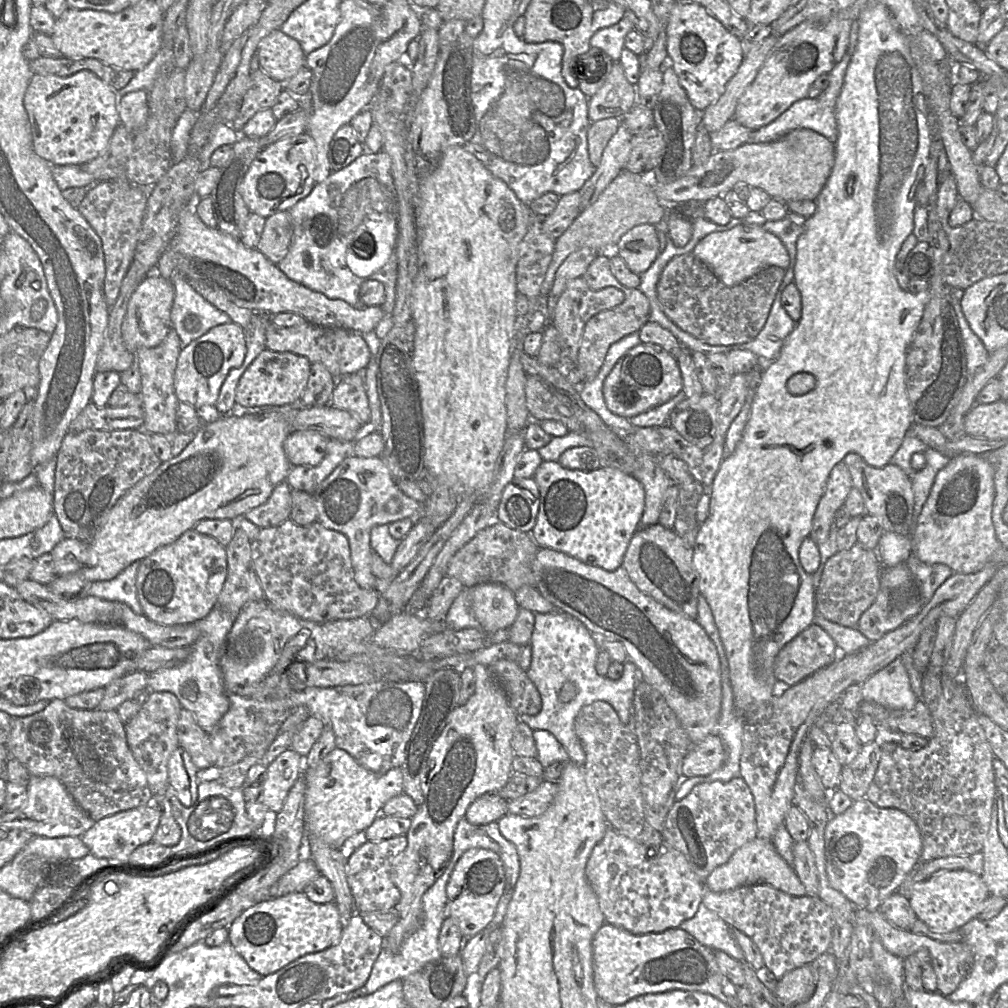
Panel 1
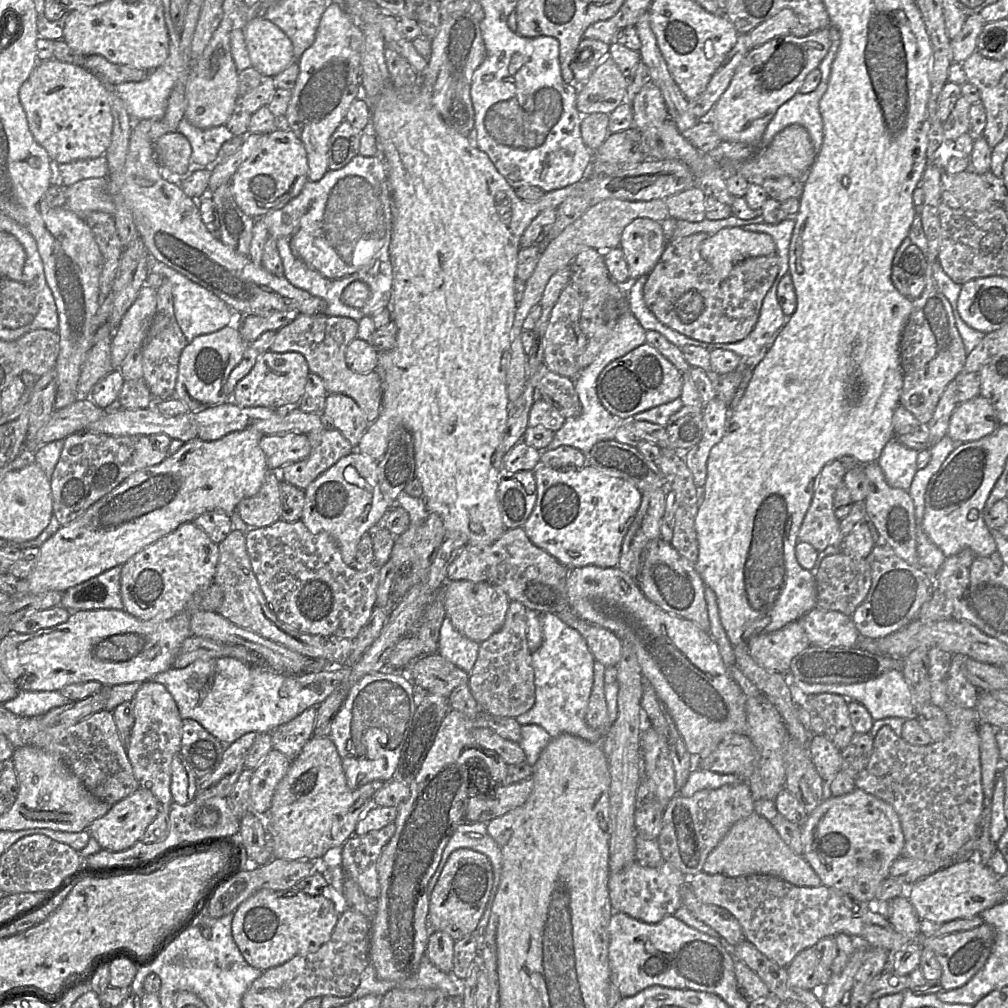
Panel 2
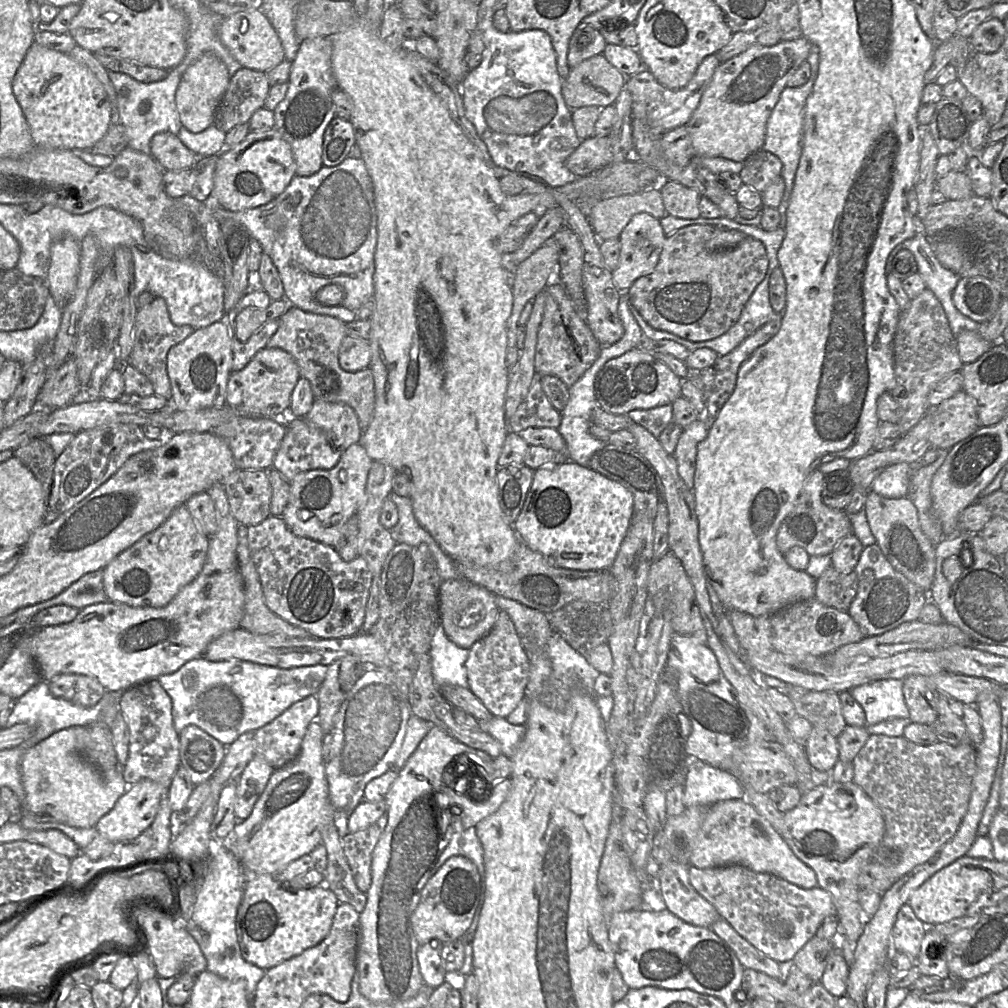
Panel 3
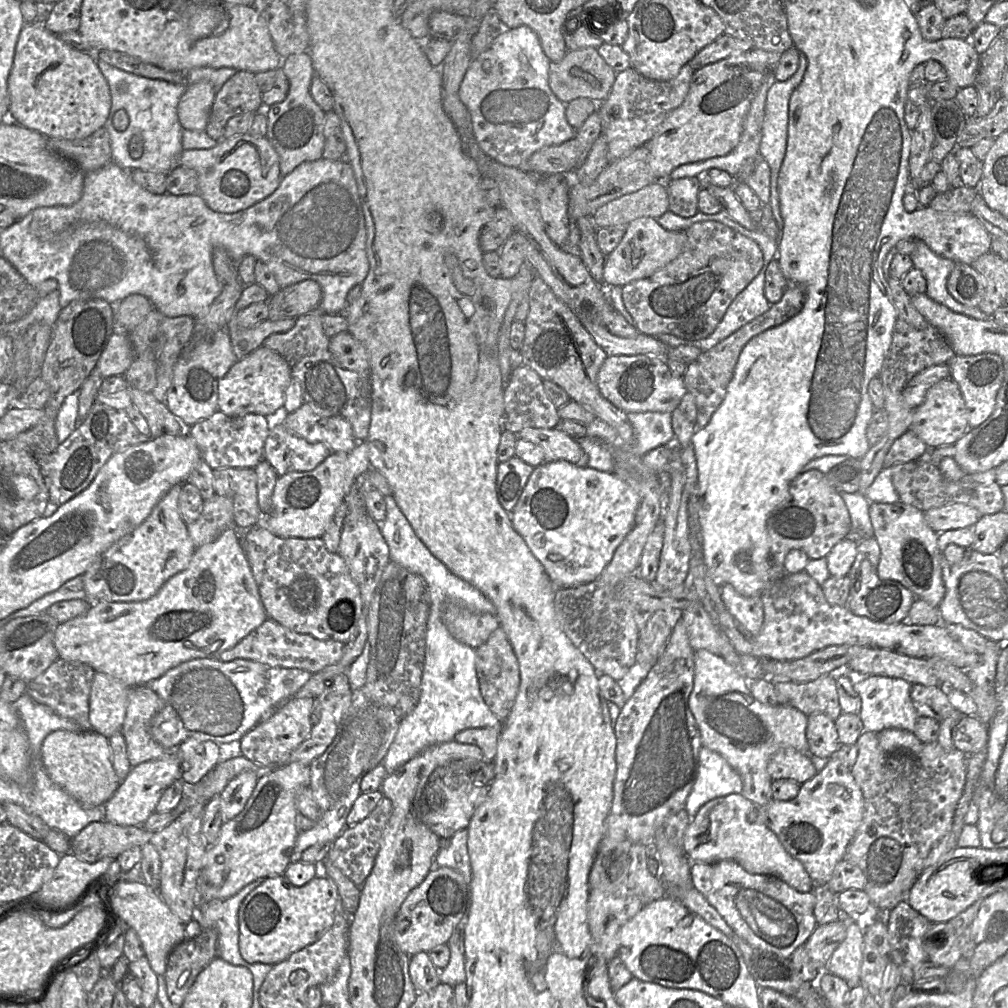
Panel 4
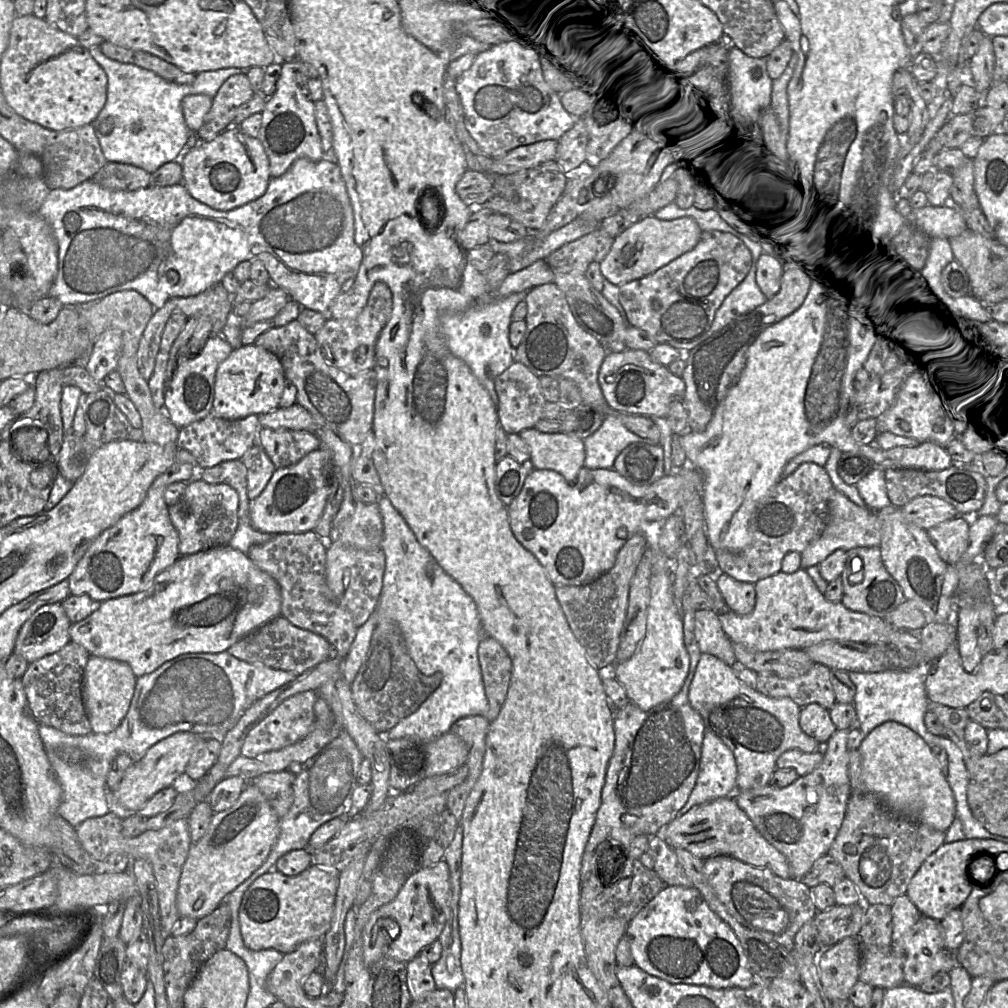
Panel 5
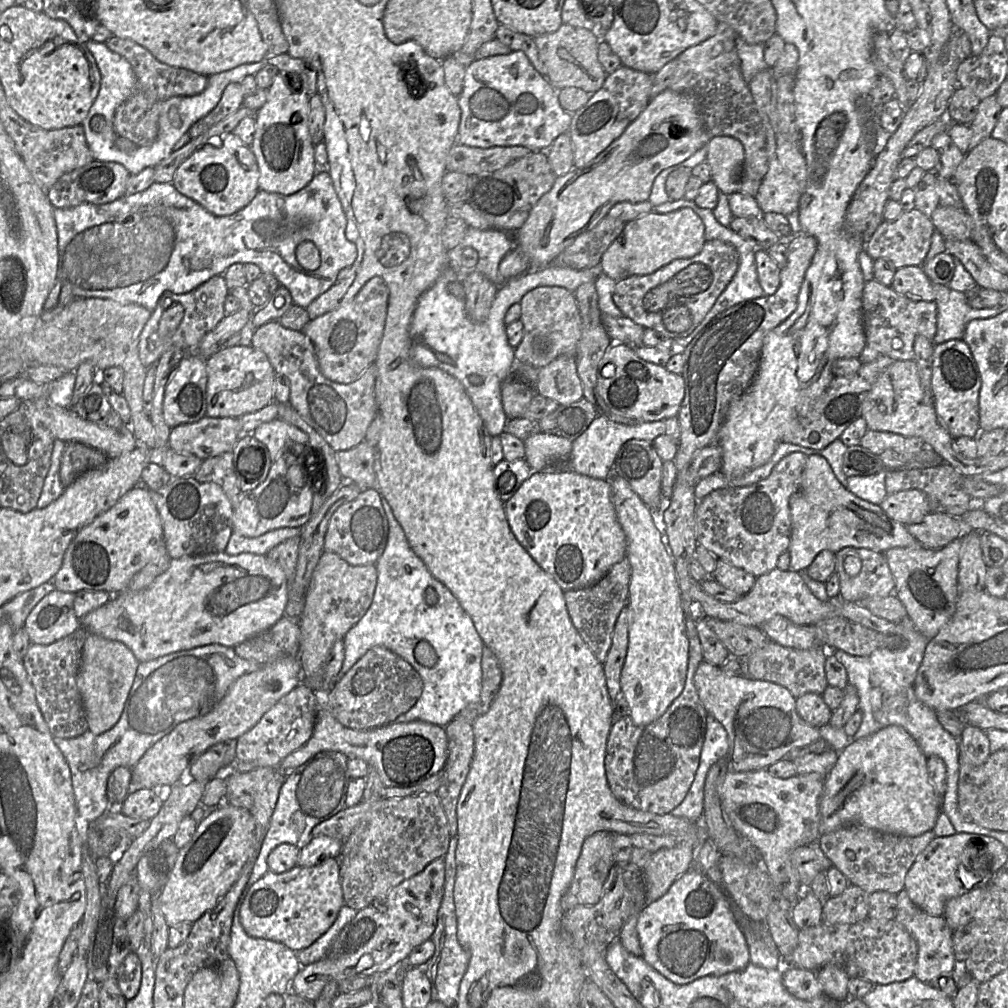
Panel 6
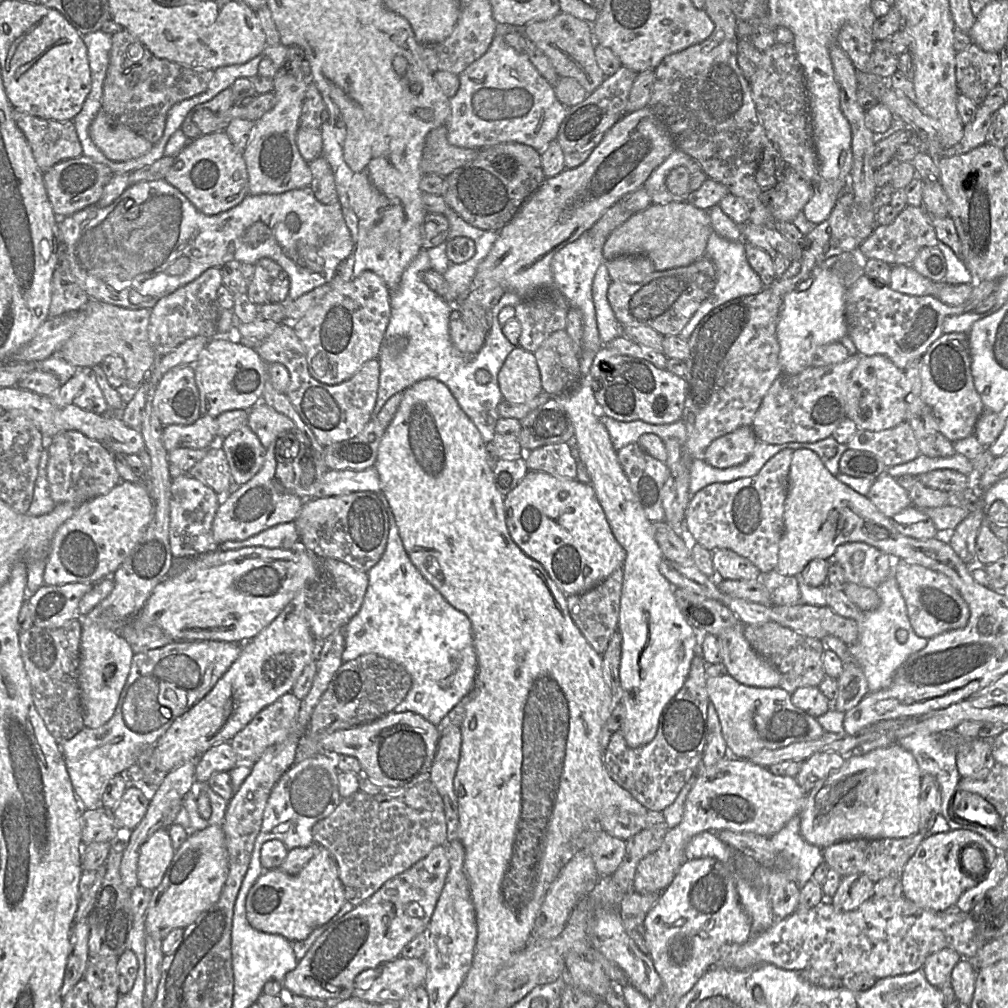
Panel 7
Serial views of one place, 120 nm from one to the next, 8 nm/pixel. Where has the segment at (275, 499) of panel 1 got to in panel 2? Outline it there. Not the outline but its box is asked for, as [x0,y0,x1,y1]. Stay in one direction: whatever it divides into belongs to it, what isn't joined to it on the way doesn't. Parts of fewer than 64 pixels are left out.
[236,471,281,528]

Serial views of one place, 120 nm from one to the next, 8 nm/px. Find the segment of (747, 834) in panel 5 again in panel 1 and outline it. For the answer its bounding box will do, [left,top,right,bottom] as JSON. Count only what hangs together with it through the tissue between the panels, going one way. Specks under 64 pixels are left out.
[705,837,806,897]

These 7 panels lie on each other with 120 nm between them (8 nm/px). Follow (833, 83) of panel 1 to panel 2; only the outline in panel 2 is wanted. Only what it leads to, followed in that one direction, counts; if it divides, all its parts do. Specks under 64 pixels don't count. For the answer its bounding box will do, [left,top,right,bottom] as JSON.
[760,28,840,152]

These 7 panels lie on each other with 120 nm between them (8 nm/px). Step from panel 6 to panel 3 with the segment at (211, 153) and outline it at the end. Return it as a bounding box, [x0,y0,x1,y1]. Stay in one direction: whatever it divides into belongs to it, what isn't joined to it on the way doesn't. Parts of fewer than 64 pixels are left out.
[151,129,296,211]

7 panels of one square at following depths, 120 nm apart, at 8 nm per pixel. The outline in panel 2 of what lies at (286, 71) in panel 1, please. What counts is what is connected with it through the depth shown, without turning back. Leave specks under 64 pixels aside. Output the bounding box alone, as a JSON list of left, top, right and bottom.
[242,16,296,77]

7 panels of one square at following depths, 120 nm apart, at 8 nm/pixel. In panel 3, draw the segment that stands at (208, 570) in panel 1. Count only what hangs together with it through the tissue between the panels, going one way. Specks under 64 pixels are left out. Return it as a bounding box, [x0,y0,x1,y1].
[103,504,209,607]

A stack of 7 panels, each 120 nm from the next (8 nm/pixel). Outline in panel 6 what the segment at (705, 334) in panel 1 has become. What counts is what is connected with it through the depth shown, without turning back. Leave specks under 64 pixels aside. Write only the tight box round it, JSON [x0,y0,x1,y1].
[613,240,739,340]

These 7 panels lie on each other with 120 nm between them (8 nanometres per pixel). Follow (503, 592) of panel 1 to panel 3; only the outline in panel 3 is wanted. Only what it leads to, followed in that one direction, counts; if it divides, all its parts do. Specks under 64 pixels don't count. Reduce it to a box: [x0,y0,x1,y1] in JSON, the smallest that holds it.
[439,578,500,649]

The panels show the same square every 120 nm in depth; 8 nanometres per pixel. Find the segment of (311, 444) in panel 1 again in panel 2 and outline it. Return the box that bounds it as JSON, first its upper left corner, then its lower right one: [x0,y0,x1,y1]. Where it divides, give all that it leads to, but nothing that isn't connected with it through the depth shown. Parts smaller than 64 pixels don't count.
[260,432,311,472]

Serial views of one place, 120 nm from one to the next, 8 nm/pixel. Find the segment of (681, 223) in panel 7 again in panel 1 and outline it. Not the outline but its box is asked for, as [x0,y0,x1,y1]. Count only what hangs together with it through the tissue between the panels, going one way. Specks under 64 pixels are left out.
[613,225,660,275]

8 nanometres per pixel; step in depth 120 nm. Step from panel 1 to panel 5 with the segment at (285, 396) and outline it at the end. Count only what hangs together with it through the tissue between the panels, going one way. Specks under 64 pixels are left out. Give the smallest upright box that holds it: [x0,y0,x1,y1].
[212,344,285,420]

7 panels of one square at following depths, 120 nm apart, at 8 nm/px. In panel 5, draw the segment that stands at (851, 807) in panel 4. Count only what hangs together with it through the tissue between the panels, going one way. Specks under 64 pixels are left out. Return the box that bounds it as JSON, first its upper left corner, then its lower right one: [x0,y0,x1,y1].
[734,729,852,881]

